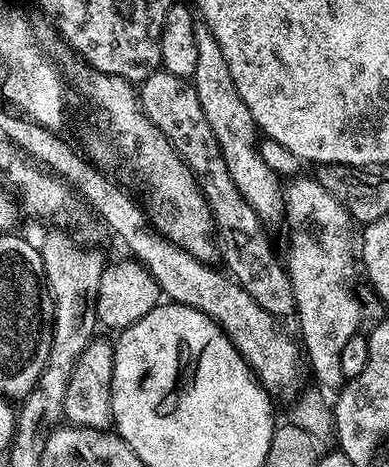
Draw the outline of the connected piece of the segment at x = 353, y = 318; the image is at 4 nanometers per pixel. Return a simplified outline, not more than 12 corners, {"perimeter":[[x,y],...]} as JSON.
{"perimeter":[[313,176],[284,189],[284,264],[309,370],[344,384],[363,328],[356,225]]}

